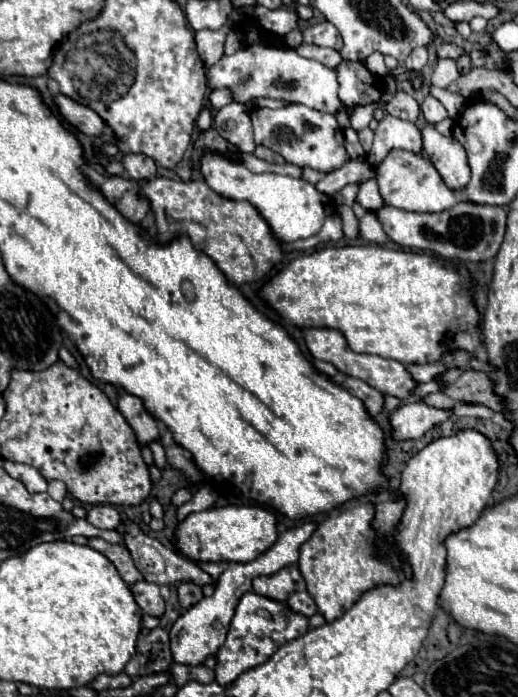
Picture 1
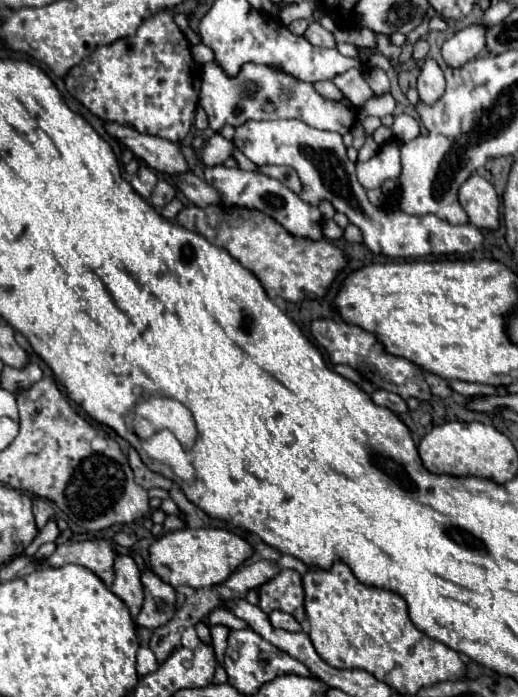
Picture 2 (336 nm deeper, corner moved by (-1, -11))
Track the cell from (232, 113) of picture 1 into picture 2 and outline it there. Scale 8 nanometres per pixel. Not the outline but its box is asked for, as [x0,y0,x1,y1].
[202,133,234,167]

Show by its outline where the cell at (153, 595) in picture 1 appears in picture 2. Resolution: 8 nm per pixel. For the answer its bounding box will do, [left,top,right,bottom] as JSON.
[110,555,144,619]

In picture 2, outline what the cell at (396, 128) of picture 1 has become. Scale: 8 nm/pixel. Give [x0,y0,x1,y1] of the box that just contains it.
[356,141,400,189]

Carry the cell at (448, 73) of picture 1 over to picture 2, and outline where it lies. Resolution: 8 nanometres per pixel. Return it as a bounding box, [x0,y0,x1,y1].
[442,25,486,69]

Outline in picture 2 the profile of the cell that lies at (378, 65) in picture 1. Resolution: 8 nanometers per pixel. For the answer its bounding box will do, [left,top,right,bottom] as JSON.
[334,69,374,107]

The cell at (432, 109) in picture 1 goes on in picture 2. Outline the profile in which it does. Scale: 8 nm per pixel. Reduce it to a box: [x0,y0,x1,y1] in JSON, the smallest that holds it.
[416,59,446,105]

